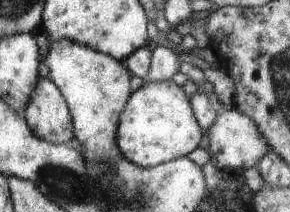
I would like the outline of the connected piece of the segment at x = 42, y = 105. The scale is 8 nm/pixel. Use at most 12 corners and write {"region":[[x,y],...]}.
{"region":[[40,78],[21,114],[40,139],[71,144],[71,110]]}

